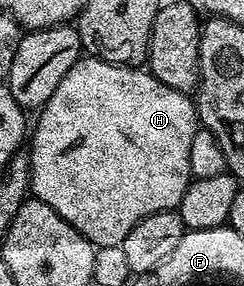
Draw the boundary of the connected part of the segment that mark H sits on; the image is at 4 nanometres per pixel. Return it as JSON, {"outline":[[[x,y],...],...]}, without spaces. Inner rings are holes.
{"outline":[[[82,58],[75,66],[71,66],[71,70],[67,70],[63,82],[55,86],[55,94],[51,94],[51,98],[40,109],[39,115],[41,117],[38,118],[37,125],[34,128],[32,125],[27,149],[29,186],[32,195],[47,206],[51,206],[51,210],[55,210],[59,218],[75,226],[75,230],[79,230],[79,234],[83,234],[83,238],[87,238],[94,246],[102,248],[121,244],[123,238],[127,238],[127,234],[131,234],[131,230],[143,218],[156,212],[172,212],[180,209],[183,194],[191,183],[191,138],[195,138],[199,127],[194,101],[186,93],[171,90],[171,86],[163,86],[163,82],[156,80],[147,70],[138,70],[136,67],[123,64],[109,64],[96,58]]]}

